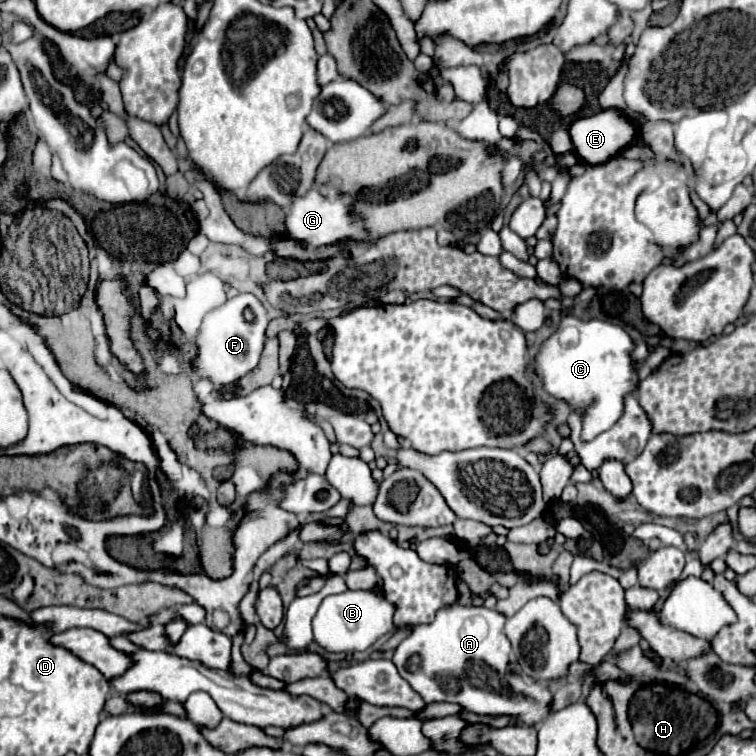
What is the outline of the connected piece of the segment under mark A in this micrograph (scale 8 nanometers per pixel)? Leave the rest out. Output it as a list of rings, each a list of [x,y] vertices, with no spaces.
[[[446,606],[436,614],[434,622],[416,626],[412,634],[402,640],[402,644],[394,652],[392,662],[398,668],[400,676],[412,686],[412,690],[416,690],[424,698],[424,702],[456,702],[464,710],[474,714],[510,714],[514,720],[536,726],[550,714],[552,692],[544,682],[530,682],[524,680],[520,674],[508,670],[512,648],[510,640],[504,636],[504,622],[506,618],[500,612],[490,610],[486,606]]]

